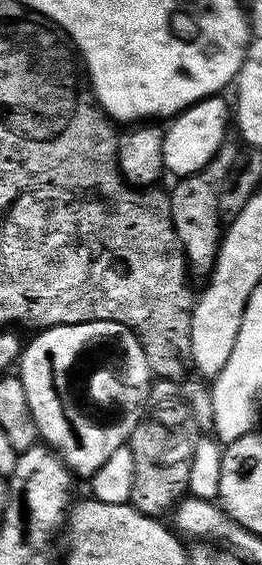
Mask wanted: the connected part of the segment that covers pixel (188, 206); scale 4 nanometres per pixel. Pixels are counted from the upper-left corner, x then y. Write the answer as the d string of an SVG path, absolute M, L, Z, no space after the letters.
M225 142L205 167L188 176L178 177L174 181L175 185L169 188L175 238L181 242L183 254L187 257L188 269L202 278L210 276L214 270L215 260L218 258L221 239L219 195L221 189L225 187L225 178L229 178L229 170L235 165L235 159L239 154L238 147L234 148L231 142Z

